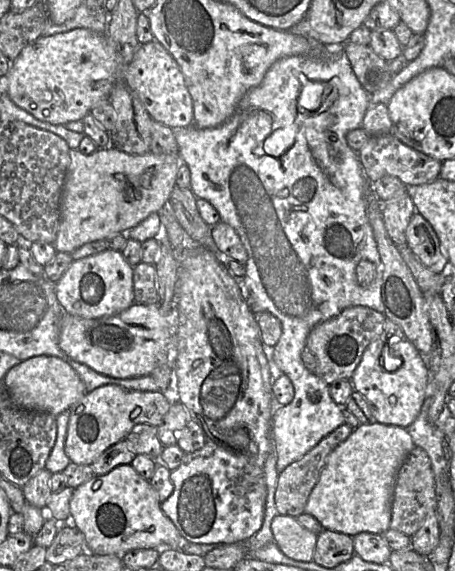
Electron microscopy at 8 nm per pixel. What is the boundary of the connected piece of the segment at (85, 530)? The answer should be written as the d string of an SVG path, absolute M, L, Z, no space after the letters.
M131 464L94 476L74 489L70 522L85 535L85 550L96 555L119 555L135 549L183 550L188 541L161 509L157 491Z

